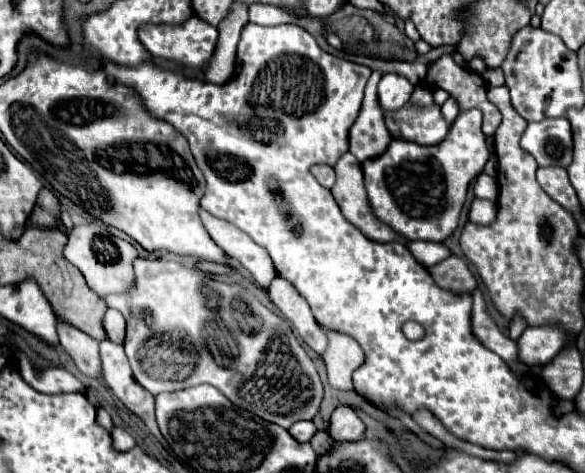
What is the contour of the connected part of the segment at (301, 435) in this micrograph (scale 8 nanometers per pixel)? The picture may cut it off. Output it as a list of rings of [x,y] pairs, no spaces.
[[[295,421],[291,427],[289,427],[289,433],[297,439],[297,441],[309,441],[313,435],[315,435],[315,425],[313,421]]]

